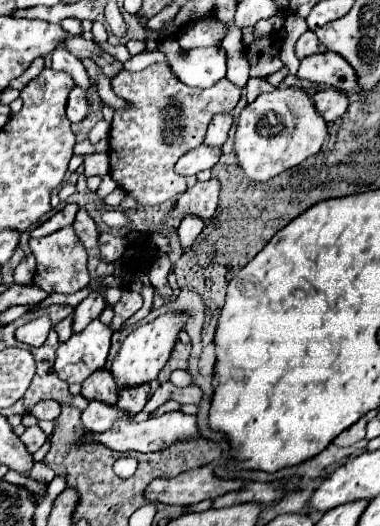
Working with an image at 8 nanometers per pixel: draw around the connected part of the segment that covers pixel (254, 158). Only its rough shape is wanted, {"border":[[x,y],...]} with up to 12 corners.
{"border":[[287,87],[241,111],[235,151],[267,181],[315,155],[327,123]]}

